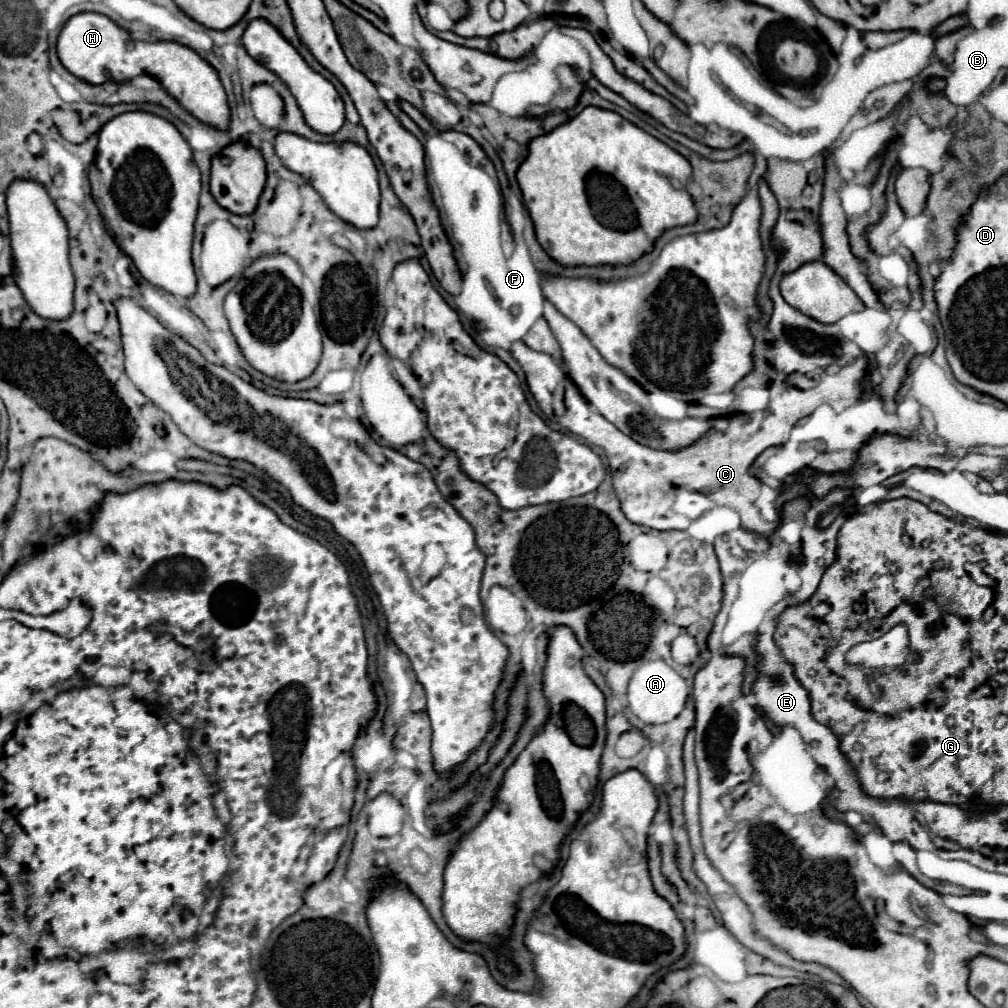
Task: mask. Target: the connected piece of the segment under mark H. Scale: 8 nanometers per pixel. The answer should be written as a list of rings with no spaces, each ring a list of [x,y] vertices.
[[[79,13],[73,15],[59,33],[57,55],[65,69],[83,81],[93,85],[105,81],[129,81],[137,75],[155,77],[171,97],[177,97],[181,105],[199,121],[217,129],[229,125],[229,105],[217,71],[199,57],[191,47],[175,41],[135,41],[131,35],[101,13]]]

